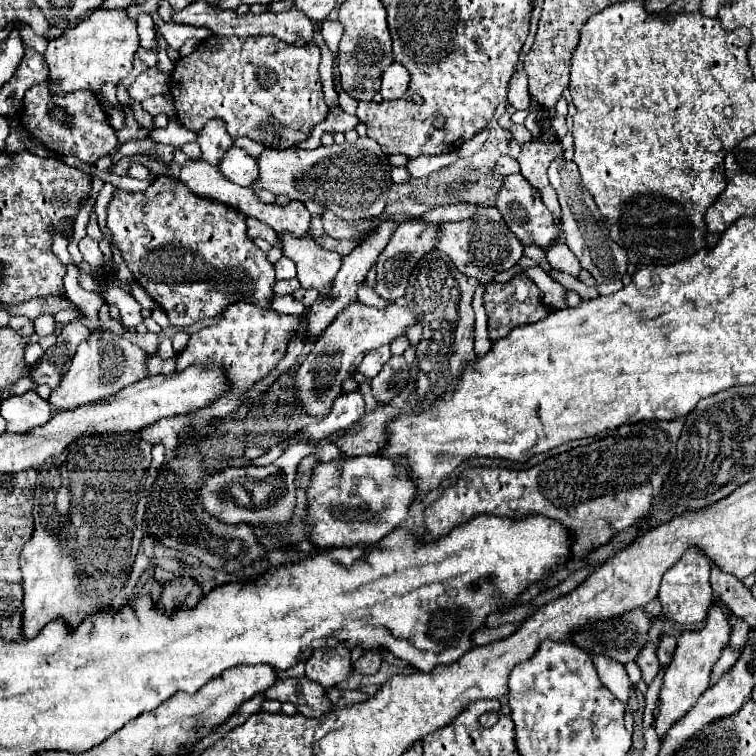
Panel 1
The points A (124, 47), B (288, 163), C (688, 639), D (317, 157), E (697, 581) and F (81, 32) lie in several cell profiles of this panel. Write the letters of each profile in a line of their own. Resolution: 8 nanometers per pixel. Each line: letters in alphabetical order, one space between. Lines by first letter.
A F
B D
C
E

